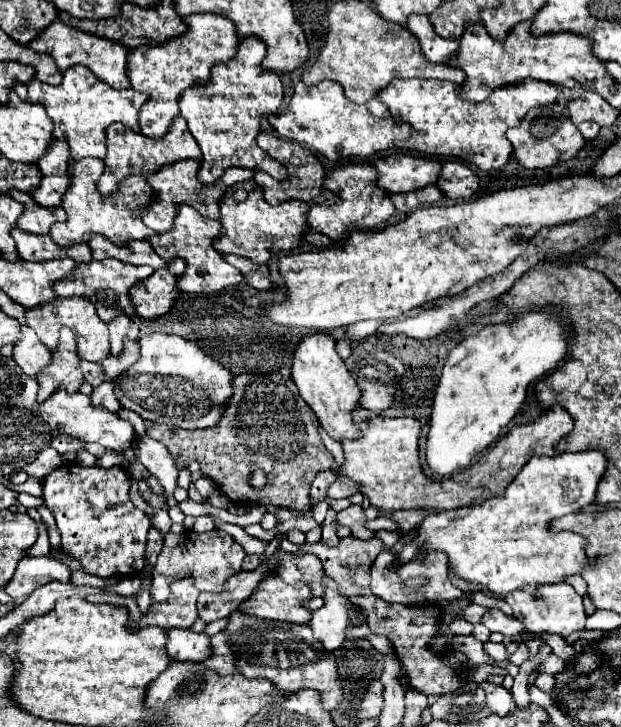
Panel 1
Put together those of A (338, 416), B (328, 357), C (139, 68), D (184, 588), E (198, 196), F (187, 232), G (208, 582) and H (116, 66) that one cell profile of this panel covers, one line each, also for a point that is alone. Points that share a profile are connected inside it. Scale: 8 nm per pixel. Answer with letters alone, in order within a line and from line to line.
A B
C
D
E
F
G
H

